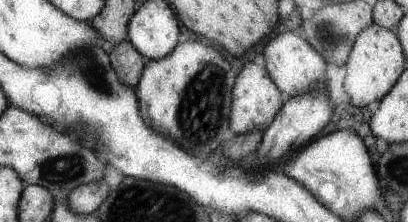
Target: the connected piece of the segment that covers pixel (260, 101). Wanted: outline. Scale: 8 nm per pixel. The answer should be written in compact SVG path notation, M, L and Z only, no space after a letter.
M244 62L244 68L238 71L235 81L234 100L232 100L231 126L236 134L247 134L252 130L266 131L266 128L274 122L276 114L280 114L280 108L284 106L286 98L272 82L267 68L258 66L254 62Z

